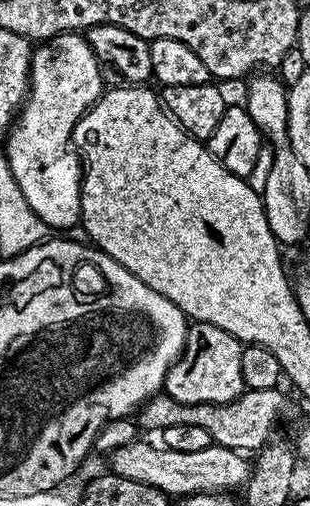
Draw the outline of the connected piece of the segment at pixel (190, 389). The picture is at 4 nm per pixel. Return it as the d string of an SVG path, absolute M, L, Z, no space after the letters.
M201 321L189 324L188 334L184 336L184 349L166 375L163 392L183 405L228 405L238 400L246 391L242 379L243 350L242 342L222 331L222 327Z

